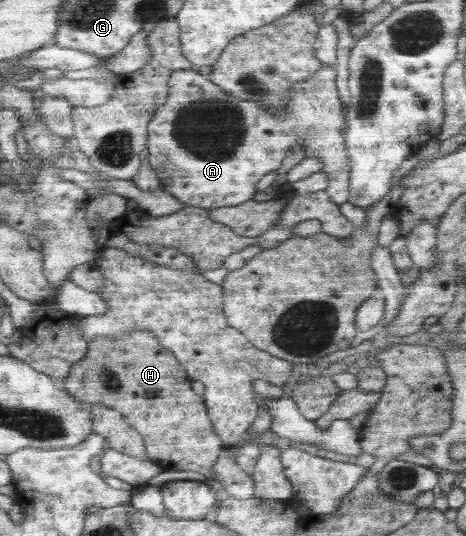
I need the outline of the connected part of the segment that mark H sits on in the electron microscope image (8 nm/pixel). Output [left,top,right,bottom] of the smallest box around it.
[60,329,223,478]

